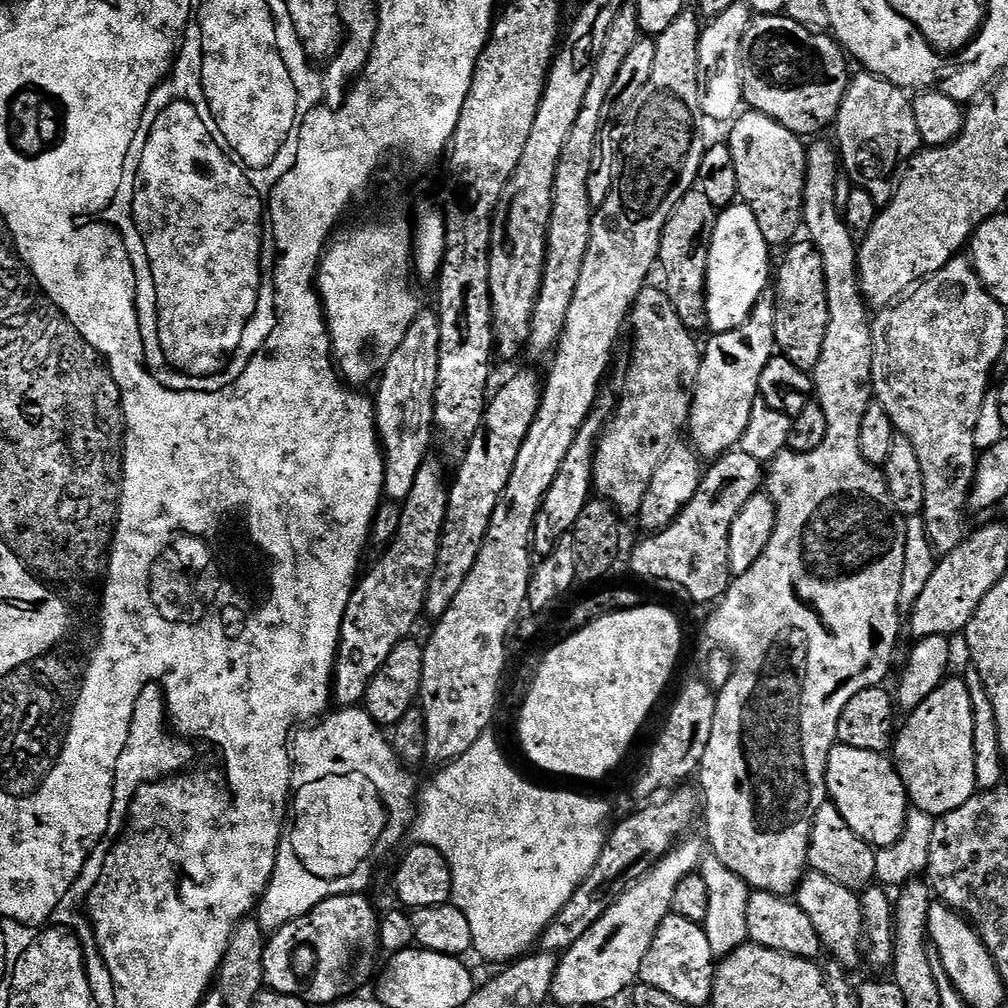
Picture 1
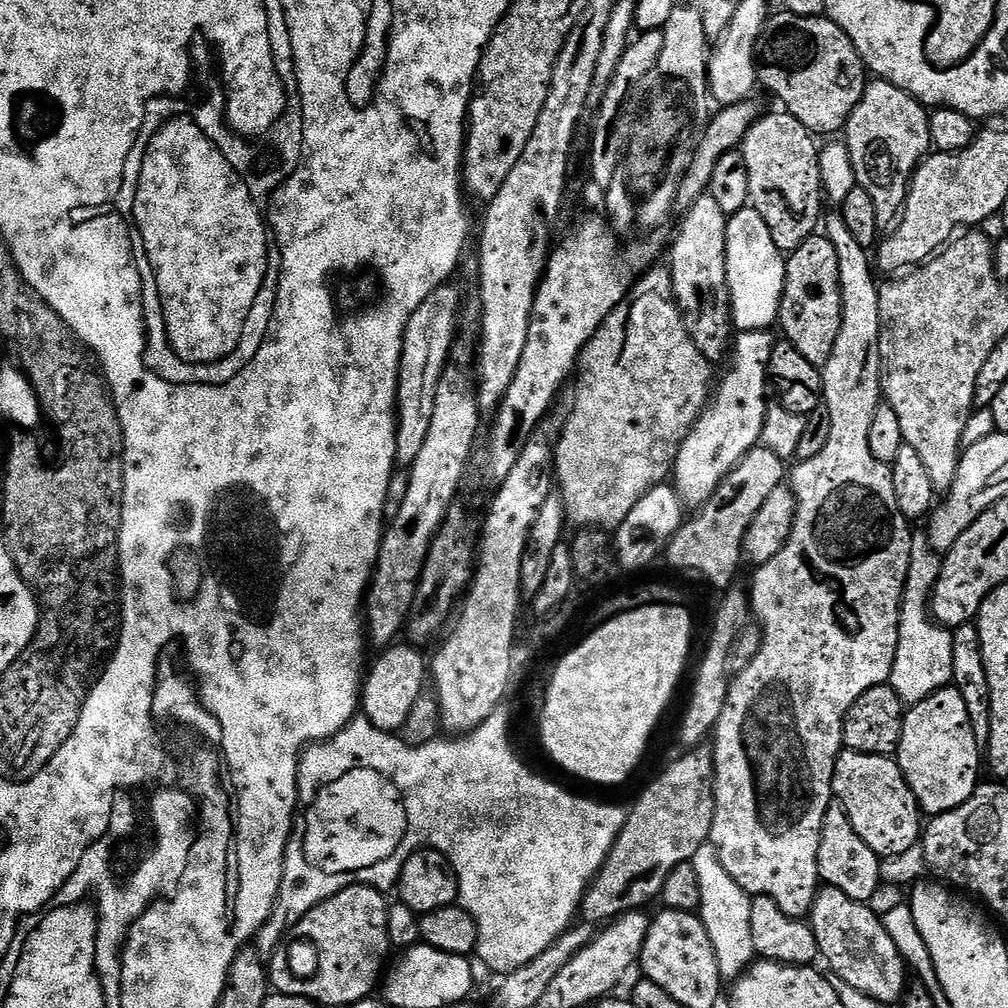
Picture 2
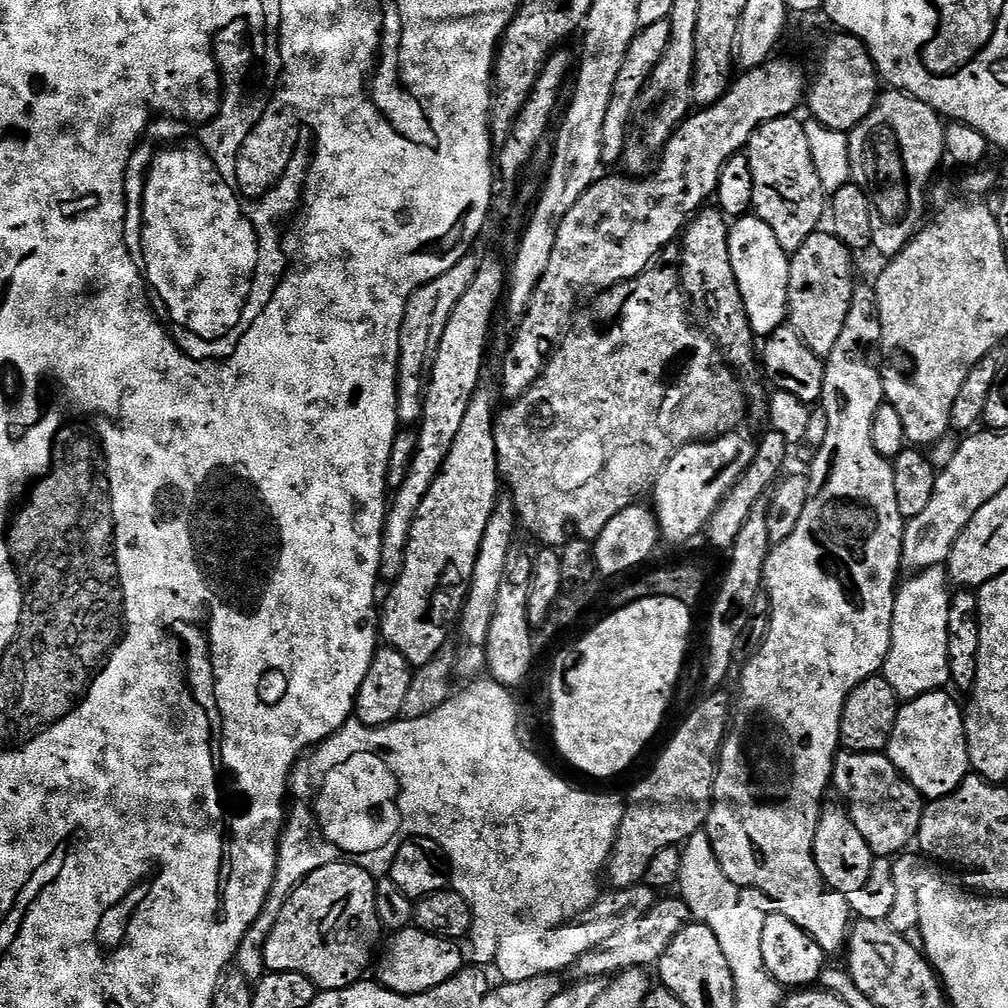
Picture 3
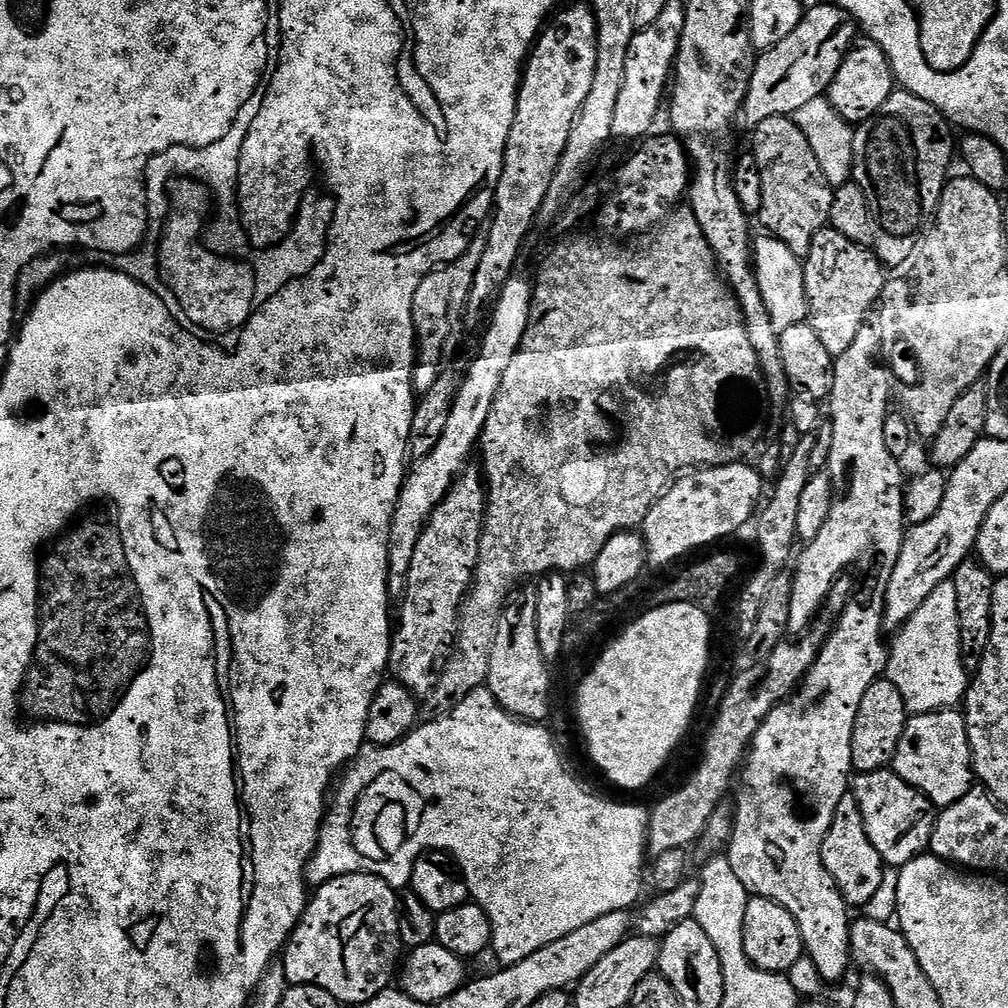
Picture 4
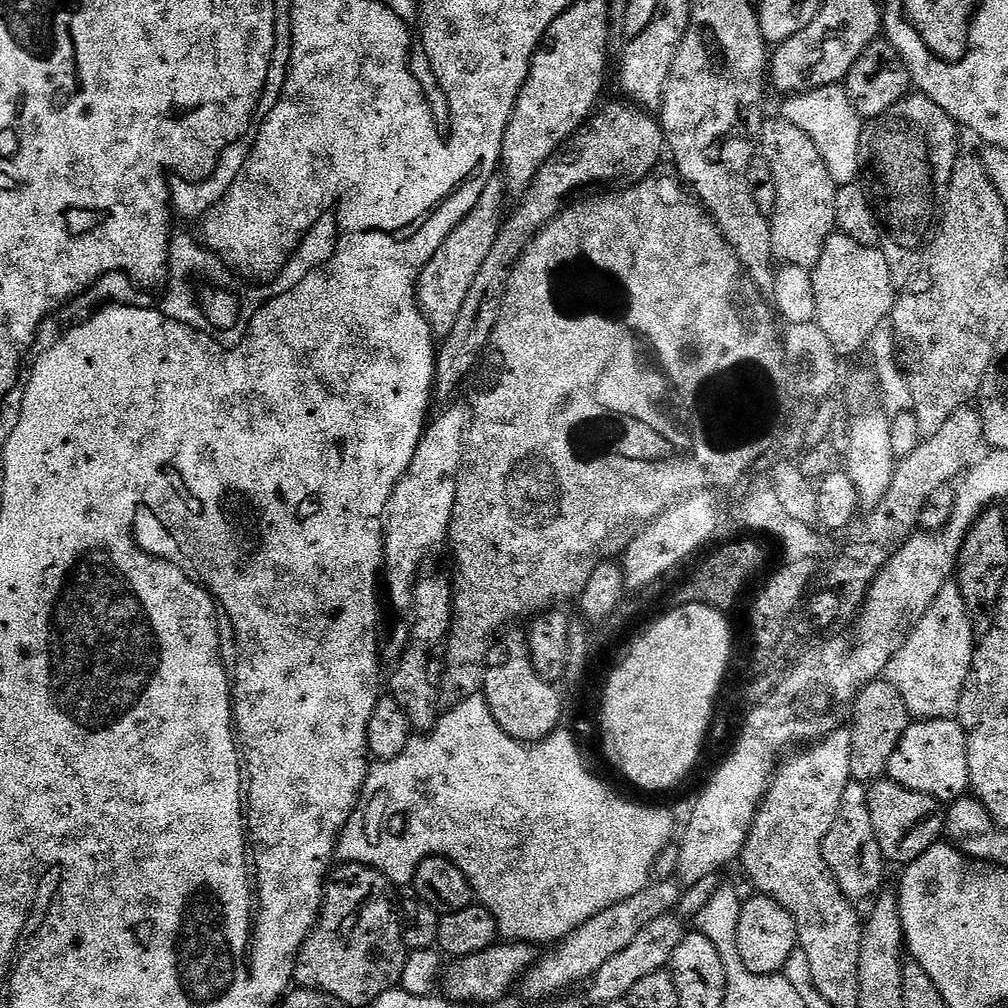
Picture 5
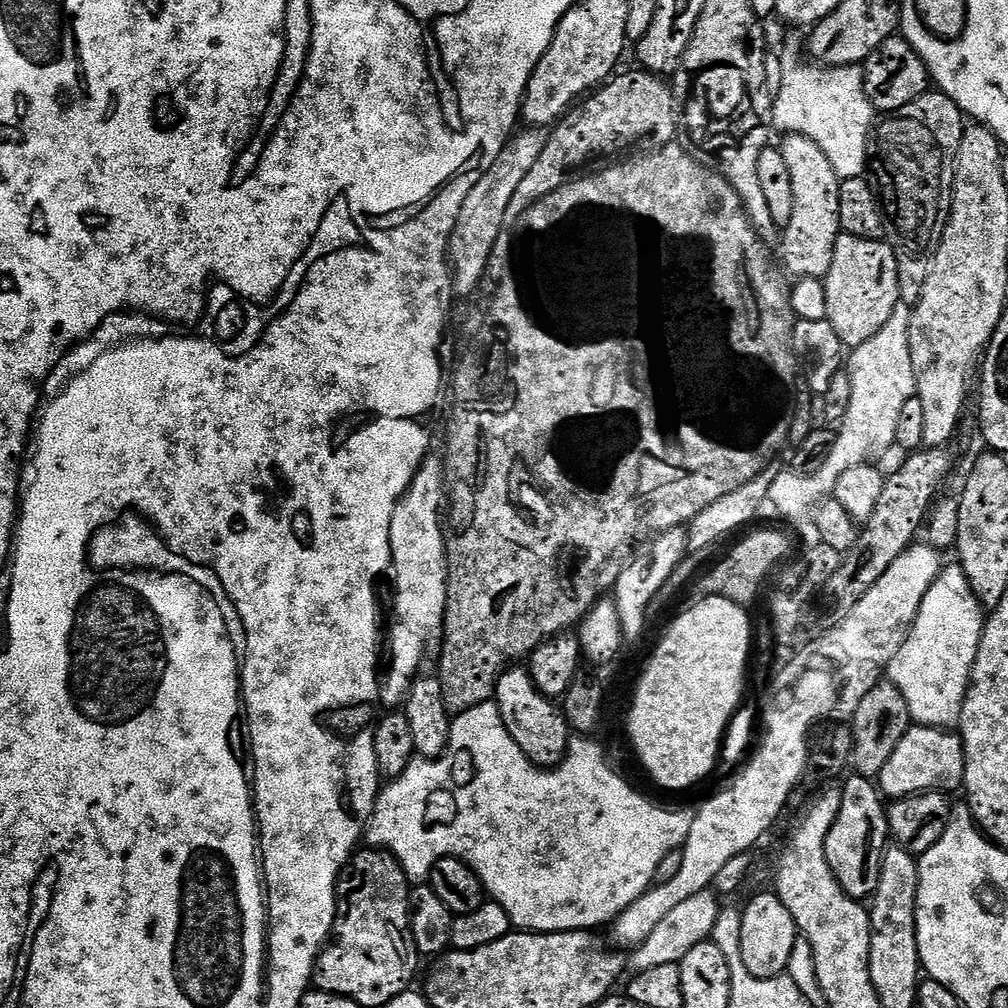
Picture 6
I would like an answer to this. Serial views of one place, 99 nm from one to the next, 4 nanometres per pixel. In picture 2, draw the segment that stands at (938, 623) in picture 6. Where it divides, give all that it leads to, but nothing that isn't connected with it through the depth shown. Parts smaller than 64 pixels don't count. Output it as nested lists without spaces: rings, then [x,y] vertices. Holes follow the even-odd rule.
[[[913,531],[912,561],[906,574],[904,597],[900,599],[898,650],[894,654],[890,681],[905,706],[922,702],[938,689],[952,684],[952,632],[943,624],[936,623],[930,611],[932,592],[940,577],[941,563],[941,553],[932,548],[927,531]]]

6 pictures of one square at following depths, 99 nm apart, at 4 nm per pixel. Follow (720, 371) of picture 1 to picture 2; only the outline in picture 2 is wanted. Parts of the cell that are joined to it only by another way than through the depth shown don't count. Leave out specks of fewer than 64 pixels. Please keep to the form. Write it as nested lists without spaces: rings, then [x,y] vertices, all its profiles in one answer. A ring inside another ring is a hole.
[[[771,331],[740,332],[735,337],[728,373],[719,377],[708,401],[708,407],[680,443],[674,465],[674,487],[688,506],[699,506],[712,497],[714,490],[742,462],[752,448],[761,443],[764,419],[770,396],[768,363],[774,337]],[[732,364],[732,365],[731,365]],[[769,392],[769,395],[768,395]],[[676,476],[676,480],[675,480]]]

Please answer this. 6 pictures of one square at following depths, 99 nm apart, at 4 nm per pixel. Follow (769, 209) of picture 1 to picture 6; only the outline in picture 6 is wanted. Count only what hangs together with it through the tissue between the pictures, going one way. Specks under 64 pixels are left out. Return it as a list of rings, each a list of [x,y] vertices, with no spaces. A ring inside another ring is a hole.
[[[795,134],[785,135],[783,139],[784,141],[779,141],[778,147],[786,158],[786,166],[790,169],[790,182],[794,185],[794,214],[782,230],[782,264],[793,277],[823,280],[834,262],[836,243],[842,234],[838,214],[841,179],[834,166],[830,166],[830,158],[822,154],[822,146],[818,146],[818,142],[810,142],[810,138]]]

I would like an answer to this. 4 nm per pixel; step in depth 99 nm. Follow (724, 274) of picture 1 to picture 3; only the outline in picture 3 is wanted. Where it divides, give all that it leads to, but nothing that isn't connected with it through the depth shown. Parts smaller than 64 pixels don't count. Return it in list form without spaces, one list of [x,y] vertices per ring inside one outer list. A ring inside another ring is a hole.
[[[754,214],[741,216],[729,227],[730,266],[738,278],[738,290],[757,337],[767,338],[774,330],[785,327],[788,319],[788,287],[790,286],[790,256],[778,246],[774,230]]]

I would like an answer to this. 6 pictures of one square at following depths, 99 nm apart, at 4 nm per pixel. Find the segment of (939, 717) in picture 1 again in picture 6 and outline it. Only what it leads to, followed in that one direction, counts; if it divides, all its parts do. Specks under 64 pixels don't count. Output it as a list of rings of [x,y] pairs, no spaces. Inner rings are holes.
[[[913,726],[898,742],[890,762],[882,766],[878,787],[889,801],[901,800],[903,796],[919,796],[922,792],[938,791],[952,794],[964,782],[964,743],[955,731],[942,728]]]

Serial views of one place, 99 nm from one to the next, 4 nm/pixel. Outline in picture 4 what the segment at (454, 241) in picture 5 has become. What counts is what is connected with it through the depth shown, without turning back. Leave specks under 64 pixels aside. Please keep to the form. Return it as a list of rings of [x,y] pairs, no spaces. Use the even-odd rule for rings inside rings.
[[[483,238],[473,239],[471,246],[453,264],[437,266],[432,273],[424,277],[418,286],[412,303],[412,321],[416,327],[418,344],[421,349],[436,348],[439,344],[448,344],[456,348],[460,344],[460,335],[464,332],[464,316],[468,306],[468,295],[474,286],[474,273],[478,271],[478,262],[482,262],[482,250],[486,250]]]

